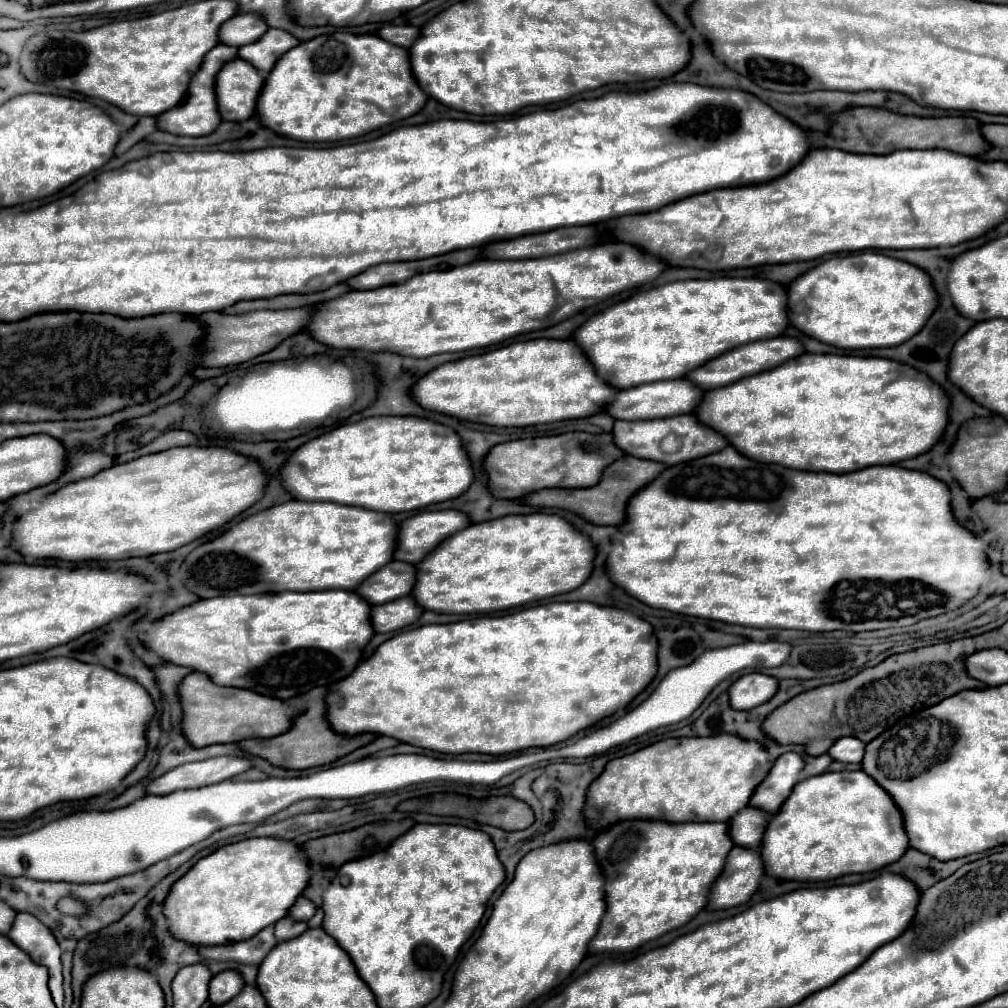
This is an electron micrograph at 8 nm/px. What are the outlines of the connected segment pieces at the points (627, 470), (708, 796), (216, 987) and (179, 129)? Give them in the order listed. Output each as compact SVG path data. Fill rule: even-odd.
M620 457L614 463L610 463L598 485L586 487L586 489L566 489L566 491L556 491L556 489L546 489L544 493L534 491L530 495L520 497L520 503L532 505L532 507L556 507L556 509L566 509L582 519L594 523L594 525L620 525L624 523L624 509L628 499L646 483L650 483L660 471L664 471L666 465L656 463L656 461L646 461L646 459L636 459L636 457Z
M718 733L714 737L682 737L682 739L664 739L650 747L644 747L636 753L624 755L622 759L612 759L604 773L590 785L584 815L588 825L602 831L612 823L624 819L658 819L658 821L730 821L738 811L742 811L754 789L762 783L764 775L772 767L768 751L756 741L742 741L732 733Z
M222 971L210 981L210 1001L214 1005L222 1005L236 997L244 987L244 979L238 971Z
M224 43L216 45L204 57L200 71L192 77L186 97L174 109L158 115L158 129L174 135L188 135L188 137L204 137L214 133L214 129L222 123L222 117L218 117L218 109L214 109L214 73L218 73L218 69L222 69L222 65L226 61L232 61L234 57L238 57L238 47L230 47Z

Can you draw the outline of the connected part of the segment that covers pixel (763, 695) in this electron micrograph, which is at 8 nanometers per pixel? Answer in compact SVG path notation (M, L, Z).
M764 673L742 675L728 687L730 707L738 711L754 709L756 705L770 701L776 691L778 691L778 679L770 675L764 675Z

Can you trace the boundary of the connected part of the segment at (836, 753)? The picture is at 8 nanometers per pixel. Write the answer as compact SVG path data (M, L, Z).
M842 737L830 747L830 757L834 761L844 761L844 763L860 763L864 757L866 743L858 741L858 737Z

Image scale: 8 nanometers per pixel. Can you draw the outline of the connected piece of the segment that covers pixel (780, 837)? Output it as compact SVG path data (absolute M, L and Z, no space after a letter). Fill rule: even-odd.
M840 771L840 773L822 773L800 781L788 801L768 823L764 841L760 847L766 873L778 879L794 881L828 881L848 873L870 873L878 871L894 861L898 861L908 849L908 837L902 829L902 813L890 795L878 787L872 777L860 771Z

